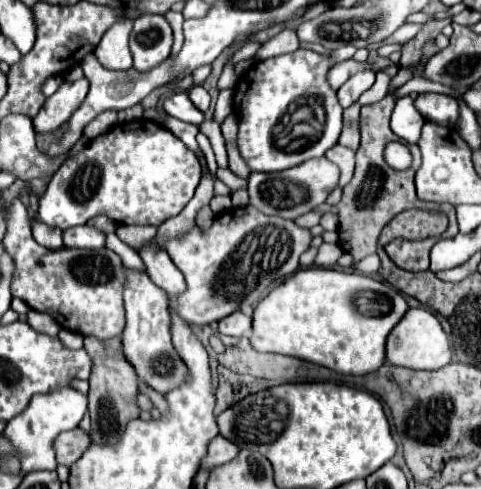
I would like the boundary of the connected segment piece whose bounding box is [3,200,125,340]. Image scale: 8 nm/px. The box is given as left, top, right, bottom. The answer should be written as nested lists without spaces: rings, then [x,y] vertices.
[[[15,200],[9,206],[7,234],[3,244],[15,260],[15,276],[11,282],[11,294],[21,298],[37,312],[47,312],[65,330],[81,336],[95,336],[99,340],[119,336],[125,328],[123,308],[123,276],[125,266],[119,256],[107,248],[79,250],[59,248],[49,250],[39,246],[31,236],[27,208]]]

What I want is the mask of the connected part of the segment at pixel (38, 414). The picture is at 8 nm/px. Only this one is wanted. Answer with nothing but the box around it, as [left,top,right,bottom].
[3,388,87,473]

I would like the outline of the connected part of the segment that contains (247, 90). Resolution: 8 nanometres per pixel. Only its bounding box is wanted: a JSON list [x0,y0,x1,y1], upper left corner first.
[233,44,355,172]

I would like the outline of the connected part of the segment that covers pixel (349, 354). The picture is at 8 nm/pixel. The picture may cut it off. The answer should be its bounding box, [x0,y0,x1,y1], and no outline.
[249,268,407,376]

